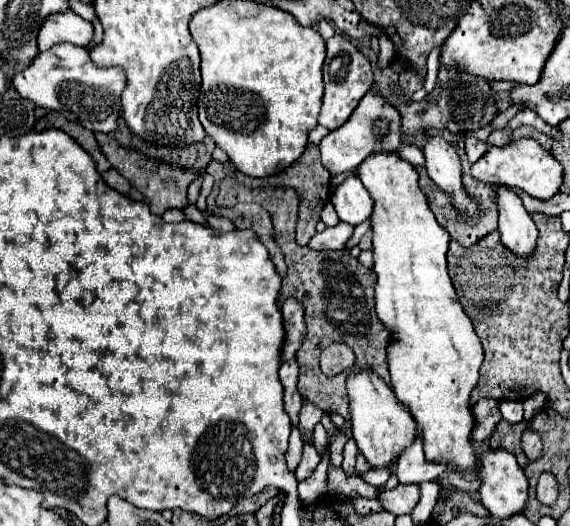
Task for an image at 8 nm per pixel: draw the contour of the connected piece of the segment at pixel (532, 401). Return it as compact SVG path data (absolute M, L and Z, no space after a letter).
M536 392L523 400L524 418L523 422L529 424L532 418L545 407L546 396L542 392Z

